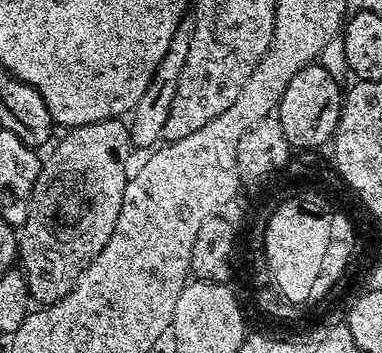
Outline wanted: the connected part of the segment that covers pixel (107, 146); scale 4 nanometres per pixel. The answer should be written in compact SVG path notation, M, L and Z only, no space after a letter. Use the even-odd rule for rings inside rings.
M123 118L103 119L73 127L55 140L56 148L40 164L40 172L30 193L28 212L24 226L18 231L18 267L23 271L31 302L36 305L57 303L72 291L76 278L102 253L114 225L118 225L118 213L122 209L122 197L130 178L128 151L132 138Z

